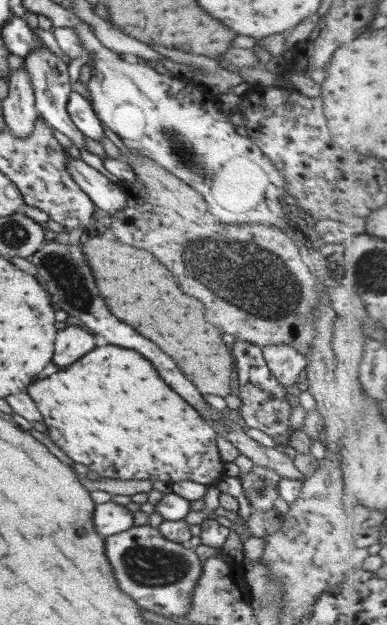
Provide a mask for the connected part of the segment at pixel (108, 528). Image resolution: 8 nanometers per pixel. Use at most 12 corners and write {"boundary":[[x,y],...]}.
{"boundary":[[112,501],[98,504],[96,532],[112,536],[132,528],[134,516]]}

